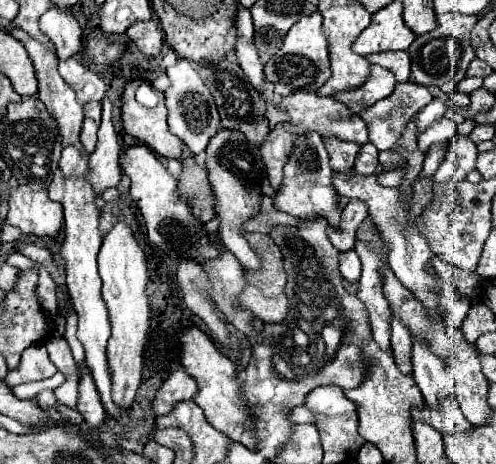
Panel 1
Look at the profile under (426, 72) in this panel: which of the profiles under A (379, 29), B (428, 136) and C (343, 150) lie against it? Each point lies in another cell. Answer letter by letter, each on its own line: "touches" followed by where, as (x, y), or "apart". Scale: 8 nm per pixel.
A: touches (411, 43)
B: apart
C: apart

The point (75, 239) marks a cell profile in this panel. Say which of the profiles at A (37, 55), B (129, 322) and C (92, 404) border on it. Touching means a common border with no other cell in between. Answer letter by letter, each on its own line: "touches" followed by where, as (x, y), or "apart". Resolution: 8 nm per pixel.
A: touches (75, 148)
B: touches (110, 329)
C: touches (91, 376)

